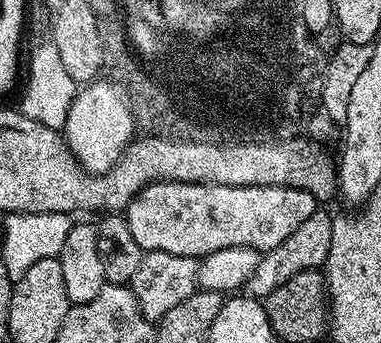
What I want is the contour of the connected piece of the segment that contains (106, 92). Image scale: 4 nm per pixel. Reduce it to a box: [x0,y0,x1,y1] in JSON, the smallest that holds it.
[63,80,136,175]

